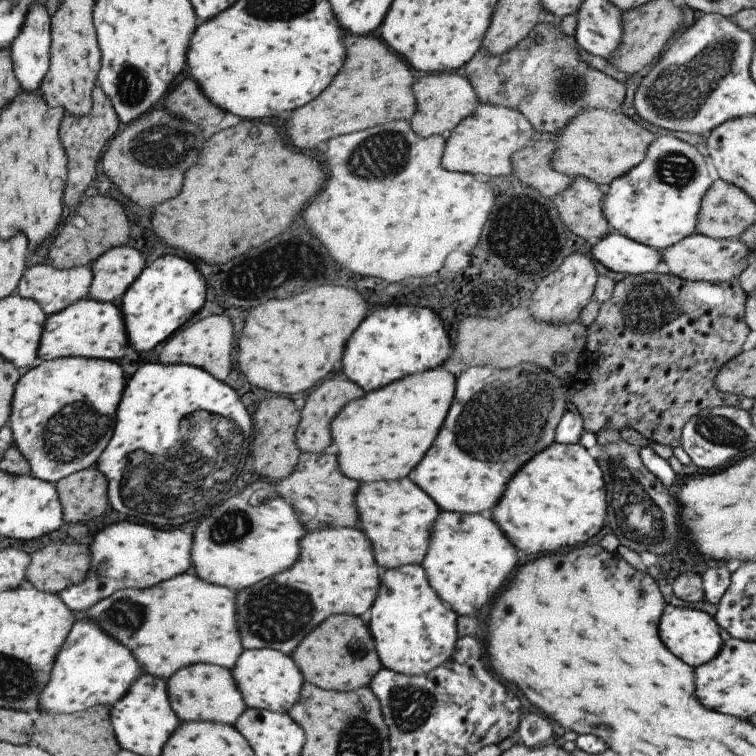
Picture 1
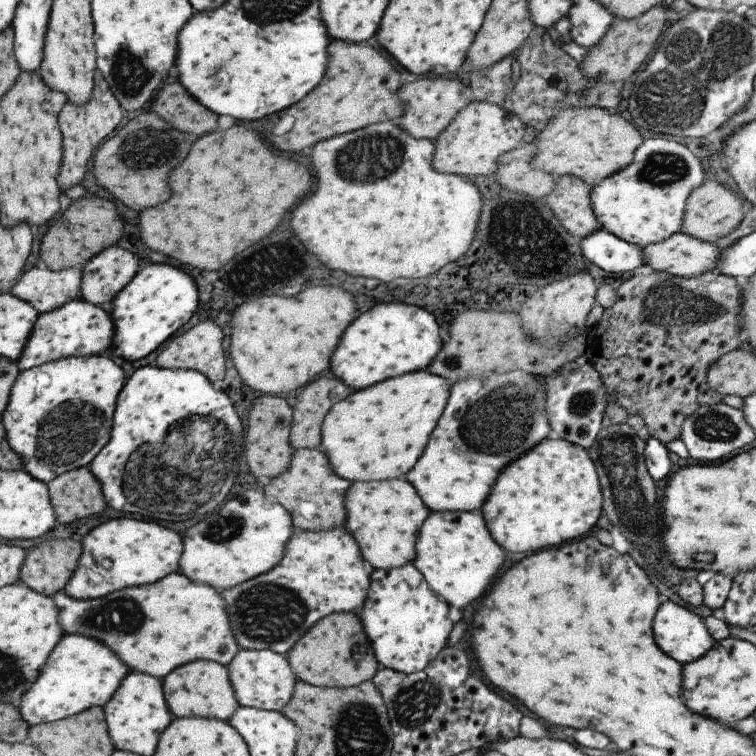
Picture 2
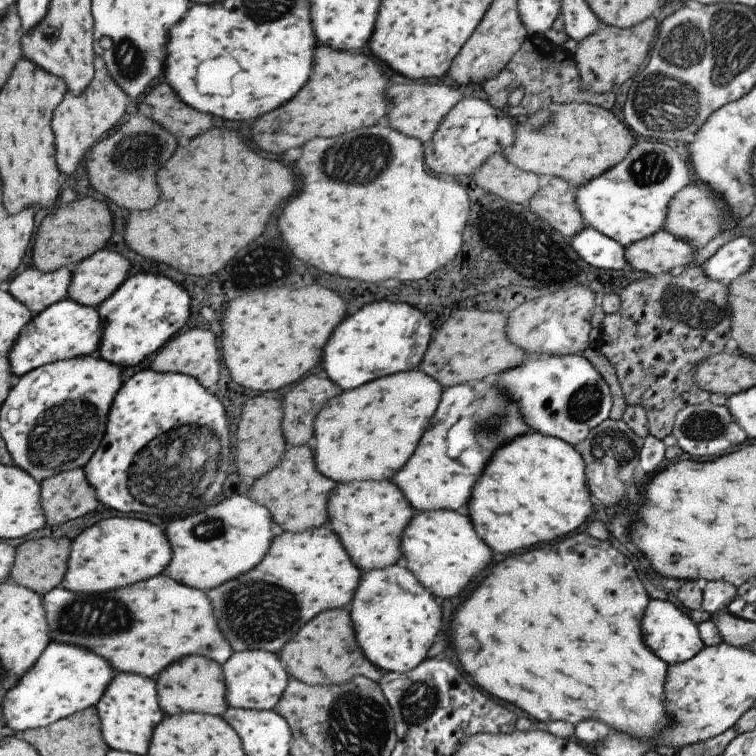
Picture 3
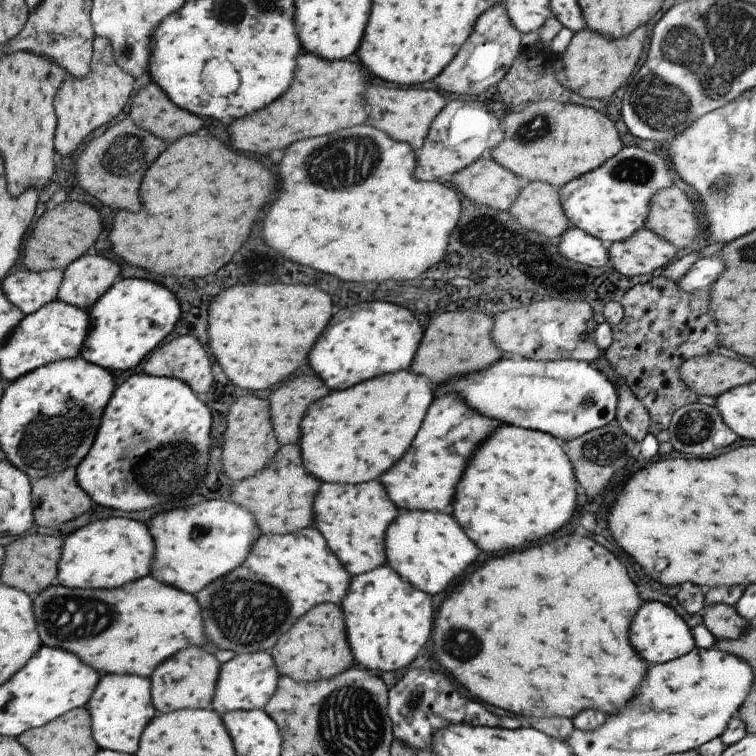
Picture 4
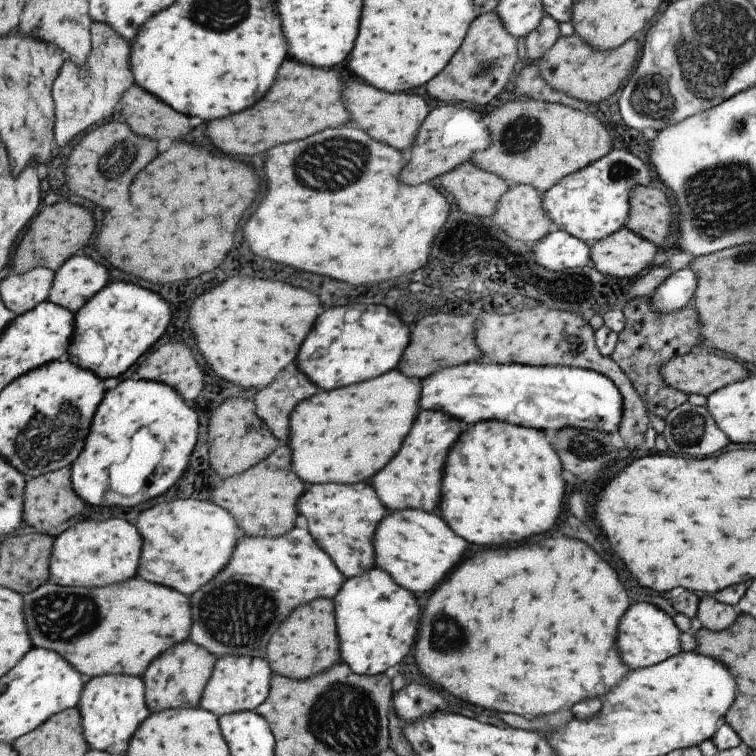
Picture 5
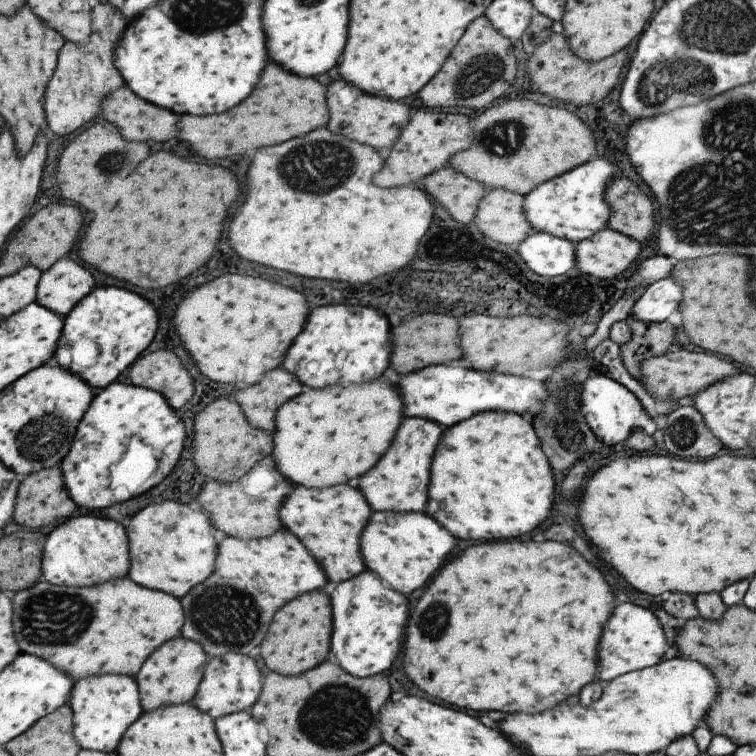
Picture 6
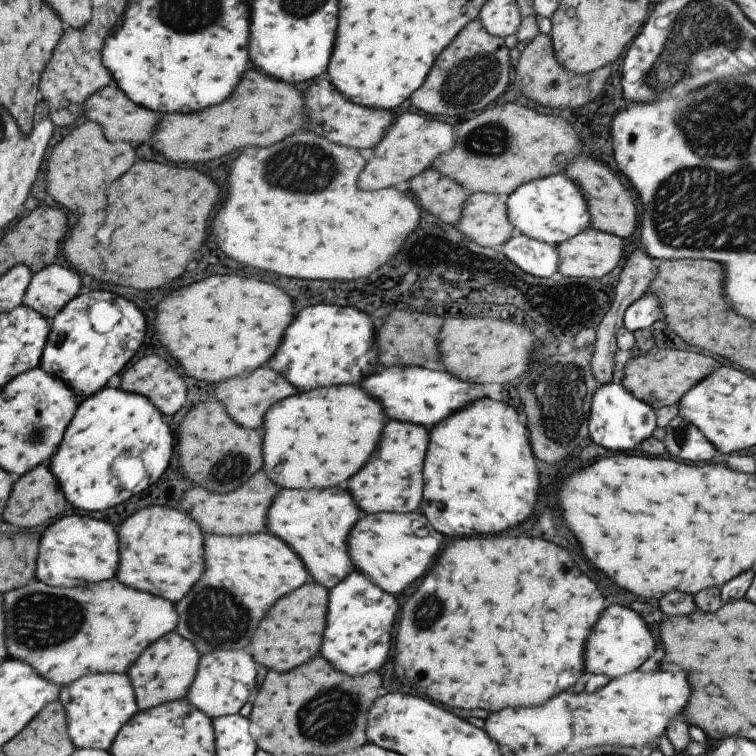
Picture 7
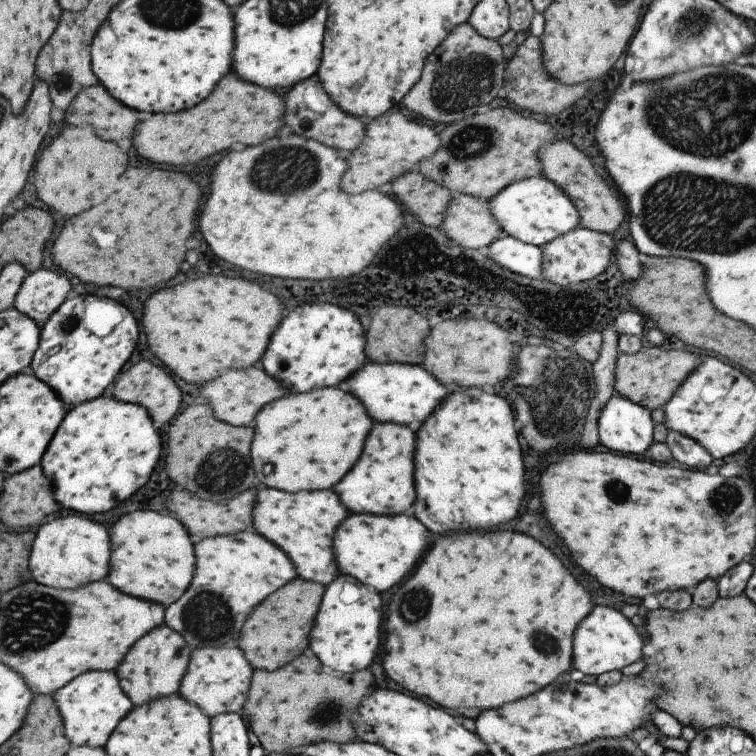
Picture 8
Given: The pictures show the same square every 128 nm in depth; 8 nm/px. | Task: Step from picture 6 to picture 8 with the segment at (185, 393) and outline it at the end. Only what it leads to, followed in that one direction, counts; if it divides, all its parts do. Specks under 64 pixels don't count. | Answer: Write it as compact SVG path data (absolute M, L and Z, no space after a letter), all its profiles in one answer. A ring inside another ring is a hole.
M141 360L137 364L133 364L131 368L127 368L125 372L120 372L119 380L113 384L113 398L117 398L120 402L131 402L131 404L142 406L156 427L160 427L177 414L179 404L181 404L181 392L175 386L173 378L159 366Z

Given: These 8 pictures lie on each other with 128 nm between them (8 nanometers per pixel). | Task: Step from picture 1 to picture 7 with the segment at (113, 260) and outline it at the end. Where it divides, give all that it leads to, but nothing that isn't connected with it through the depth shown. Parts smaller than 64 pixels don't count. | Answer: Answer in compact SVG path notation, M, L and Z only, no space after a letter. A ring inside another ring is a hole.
M52 263L32 274L21 298L21 305L50 320L69 300L77 296L79 286L81 280L73 270Z

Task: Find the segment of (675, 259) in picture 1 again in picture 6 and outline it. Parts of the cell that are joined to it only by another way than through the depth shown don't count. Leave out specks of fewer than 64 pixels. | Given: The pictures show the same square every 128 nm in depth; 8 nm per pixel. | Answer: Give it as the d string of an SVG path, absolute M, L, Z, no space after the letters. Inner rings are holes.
M603 227L601 230L596 230L589 238L574 243L574 264L579 272L585 272L595 278L611 279L634 262L639 249L640 243L636 240Z

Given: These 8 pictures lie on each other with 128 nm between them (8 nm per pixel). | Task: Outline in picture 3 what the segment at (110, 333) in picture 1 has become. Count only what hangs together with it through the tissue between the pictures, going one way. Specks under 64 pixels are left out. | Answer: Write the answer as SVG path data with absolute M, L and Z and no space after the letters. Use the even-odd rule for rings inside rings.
M69 297L58 300L32 315L32 319L20 330L5 354L10 373L16 379L47 363L95 354L101 329L99 315L94 307L79 304Z

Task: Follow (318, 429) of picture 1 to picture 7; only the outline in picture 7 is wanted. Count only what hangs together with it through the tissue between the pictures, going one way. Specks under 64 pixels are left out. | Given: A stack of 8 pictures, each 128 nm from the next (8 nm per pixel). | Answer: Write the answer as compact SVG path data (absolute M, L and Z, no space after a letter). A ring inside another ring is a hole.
M261 366L257 370L253 370L247 376L235 376L229 380L219 382L213 390L213 396L210 399L217 398L216 401L223 404L225 412L229 414L229 418L233 420L238 426L245 429L261 430L264 424L265 412L269 410L269 406L273 402L279 402L289 396L298 393L281 374L273 372L271 368Z

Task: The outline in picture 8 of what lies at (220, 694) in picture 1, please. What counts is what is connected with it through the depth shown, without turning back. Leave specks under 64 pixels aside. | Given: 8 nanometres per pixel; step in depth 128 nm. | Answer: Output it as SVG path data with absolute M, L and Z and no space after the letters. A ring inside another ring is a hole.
M155 626L151 628L151 632L141 636L127 650L116 672L121 690L129 698L132 707L147 704L149 700L155 700L161 696L177 693L181 678L185 676L191 651L185 640L177 632L169 630L167 626Z

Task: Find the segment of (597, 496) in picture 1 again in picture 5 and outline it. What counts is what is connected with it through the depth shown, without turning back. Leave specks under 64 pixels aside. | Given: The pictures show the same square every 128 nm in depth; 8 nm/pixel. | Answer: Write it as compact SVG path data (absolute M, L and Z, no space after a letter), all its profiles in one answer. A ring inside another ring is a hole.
M481 420L469 426L447 452L438 504L437 514L445 524L465 542L475 546L507 546L547 532L557 522L563 504L561 466L551 448L548 433L498 420Z

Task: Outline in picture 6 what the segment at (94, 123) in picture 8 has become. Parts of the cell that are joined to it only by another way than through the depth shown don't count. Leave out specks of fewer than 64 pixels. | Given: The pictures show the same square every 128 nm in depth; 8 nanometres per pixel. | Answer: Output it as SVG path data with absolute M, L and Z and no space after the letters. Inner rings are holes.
M125 84L109 91L100 100L98 107L101 116L118 130L123 140L143 140L143 142L155 140L155 142L163 142L163 140L169 140L169 138L175 136L175 124L177 124L175 114L141 100Z

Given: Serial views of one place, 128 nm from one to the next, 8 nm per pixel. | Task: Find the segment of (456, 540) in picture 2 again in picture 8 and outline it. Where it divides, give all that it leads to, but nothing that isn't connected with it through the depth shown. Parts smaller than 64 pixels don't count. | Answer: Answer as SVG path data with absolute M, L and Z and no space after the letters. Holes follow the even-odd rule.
M351 514L337 526L333 534L333 556L340 574L353 576L375 592L395 586L415 566L429 542L429 532L413 516L371 516Z

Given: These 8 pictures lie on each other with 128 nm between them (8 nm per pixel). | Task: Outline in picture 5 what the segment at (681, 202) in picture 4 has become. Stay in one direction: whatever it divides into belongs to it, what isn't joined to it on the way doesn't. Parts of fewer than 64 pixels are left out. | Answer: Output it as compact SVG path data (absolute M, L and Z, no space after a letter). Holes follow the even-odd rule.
M633 185L628 194L628 213L623 227L660 246L661 242L670 240L667 234L672 209L663 188Z

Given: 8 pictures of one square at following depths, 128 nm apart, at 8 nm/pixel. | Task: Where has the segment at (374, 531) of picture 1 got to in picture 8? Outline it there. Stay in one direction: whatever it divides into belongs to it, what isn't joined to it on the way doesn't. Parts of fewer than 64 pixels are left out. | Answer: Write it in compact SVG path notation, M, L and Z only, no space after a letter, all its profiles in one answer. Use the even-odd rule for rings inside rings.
M258 485L255 490L252 530L285 552L299 578L319 582L323 587L331 584L340 575L333 556L333 534L345 520L345 508L337 496L327 489L288 493Z

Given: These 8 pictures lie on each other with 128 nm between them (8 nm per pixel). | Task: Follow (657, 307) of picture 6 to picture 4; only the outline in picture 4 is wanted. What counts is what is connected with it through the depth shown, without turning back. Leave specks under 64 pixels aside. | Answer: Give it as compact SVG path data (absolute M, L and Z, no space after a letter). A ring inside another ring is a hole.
M711 255L697 259L687 269L683 276L679 277L676 285L679 291L691 292L699 290L707 290L708 286L713 282L724 269L724 260Z

